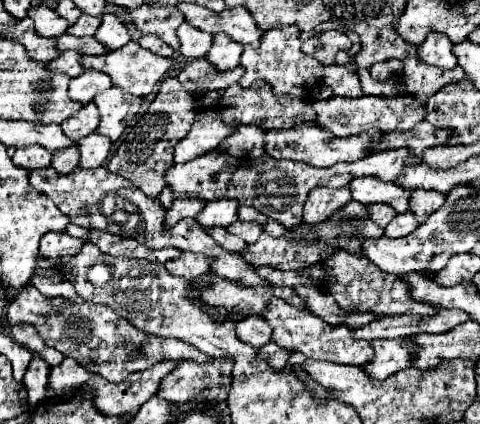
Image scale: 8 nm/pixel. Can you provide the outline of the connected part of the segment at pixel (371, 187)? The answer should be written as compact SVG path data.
M359 178L351 180L349 184L353 200L363 202L363 204L375 204L375 202L385 202L393 206L399 214L409 210L409 192L399 188L395 182L383 182L375 178Z

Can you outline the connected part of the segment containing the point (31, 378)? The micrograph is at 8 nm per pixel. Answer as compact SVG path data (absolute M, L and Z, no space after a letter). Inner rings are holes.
M33 356L25 376L23 376L23 384L29 392L29 406L35 408L43 398L45 398L45 386L47 386L47 378L49 378L49 364L41 358L41 356Z

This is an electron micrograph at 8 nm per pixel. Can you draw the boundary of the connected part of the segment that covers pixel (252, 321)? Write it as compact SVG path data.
M247 316L247 320L239 320L237 336L245 344L259 348L271 340L271 326L261 316Z

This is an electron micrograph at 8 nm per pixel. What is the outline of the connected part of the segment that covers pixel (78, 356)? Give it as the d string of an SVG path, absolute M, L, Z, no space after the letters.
M25 286L13 302L7 306L7 322L17 324L17 322L31 322L39 334L43 336L45 344L59 350L63 356L75 358L83 366L91 366L91 372L101 374L109 382L121 382L127 378L127 374L145 370L151 364L159 360L199 360L205 362L207 356L195 346L185 344L175 338L159 338L151 336L145 332L139 332L135 326L131 326L127 320L119 318L109 306L85 302L85 304L73 304L65 302L63 308L51 310L47 308L47 298L33 286Z

